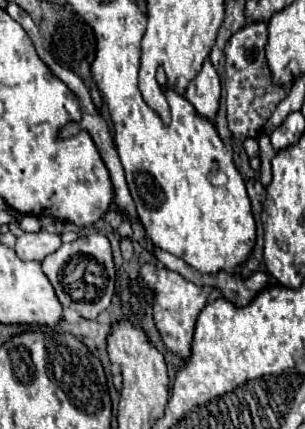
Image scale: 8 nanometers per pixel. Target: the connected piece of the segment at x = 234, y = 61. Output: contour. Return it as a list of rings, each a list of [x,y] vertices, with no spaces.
[[[251,23],[237,33],[225,45],[225,75],[227,75],[227,121],[231,133],[239,139],[257,139],[263,125],[289,93],[287,87],[277,87],[271,83],[269,69],[265,67],[265,43],[267,43],[267,23]]]

